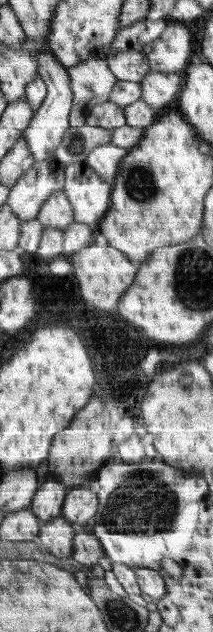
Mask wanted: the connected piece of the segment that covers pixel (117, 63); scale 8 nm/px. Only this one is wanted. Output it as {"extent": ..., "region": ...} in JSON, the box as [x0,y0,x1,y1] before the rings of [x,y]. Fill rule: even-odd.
{"extent":[107,52,154,82],"region":[[[118,52],[110,55],[107,61],[118,80],[142,82],[148,73],[154,71],[148,55],[144,52]]]}

